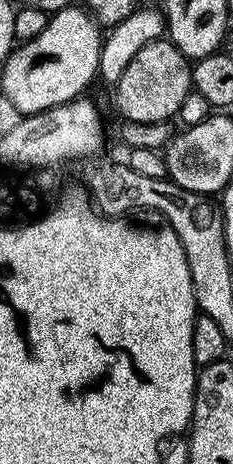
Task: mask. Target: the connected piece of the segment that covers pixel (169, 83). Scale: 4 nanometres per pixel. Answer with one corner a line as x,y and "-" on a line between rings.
169,38
153,40
120,74
117,84
113,85
114,104
122,115
123,121
131,120
137,124
155,124
165,120
173,121
184,98
192,91
190,70
192,64
186,55
174,45

